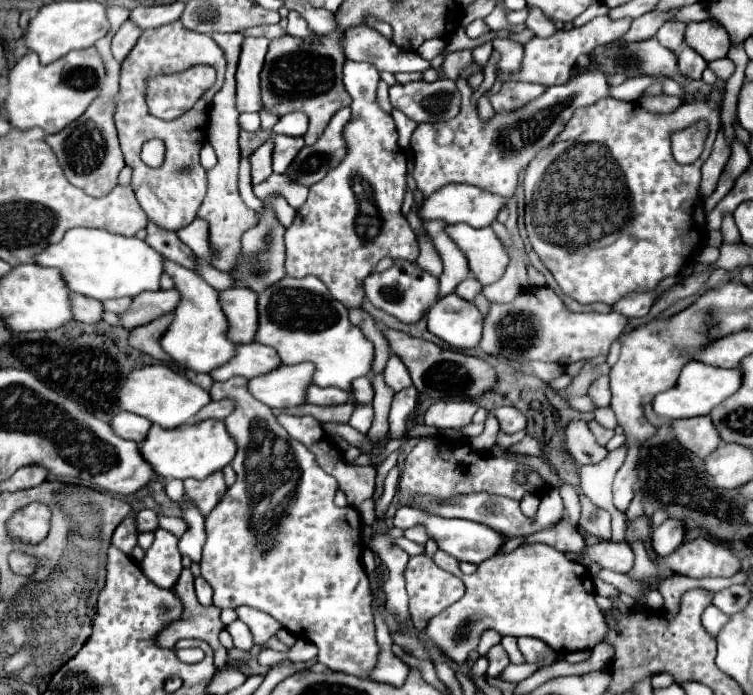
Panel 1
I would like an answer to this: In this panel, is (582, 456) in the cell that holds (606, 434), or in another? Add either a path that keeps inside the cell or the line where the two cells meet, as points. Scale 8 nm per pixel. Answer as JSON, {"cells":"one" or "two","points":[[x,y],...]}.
{"cells":"two","points":[[587,422],[587,425],[589,426],[591,433],[593,433],[595,439],[597,440],[597,443],[599,443],[599,445],[605,446]]}

